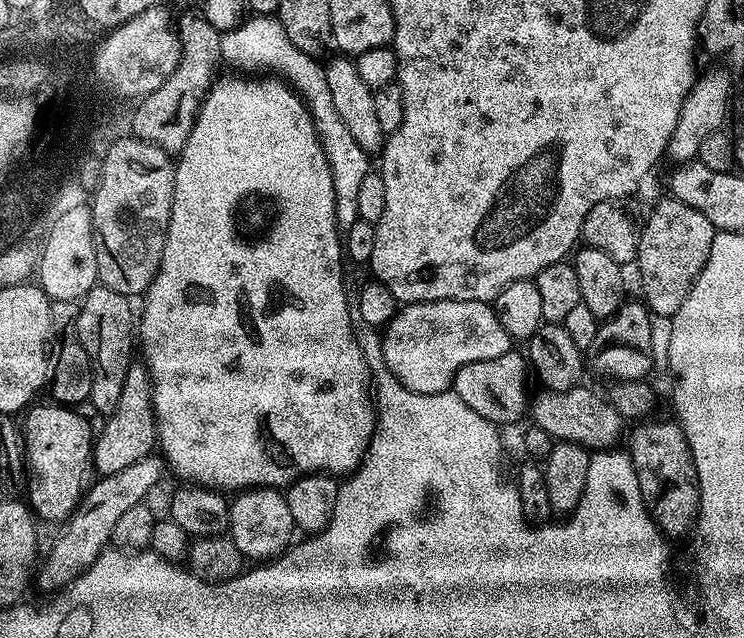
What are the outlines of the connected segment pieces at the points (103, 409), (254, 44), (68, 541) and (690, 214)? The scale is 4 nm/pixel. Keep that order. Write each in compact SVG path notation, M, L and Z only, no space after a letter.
M103 286L91 288L84 299L79 301L80 313L76 319L76 333L92 360L92 385L88 400L104 418L111 416L118 406L118 397L122 395L122 385L126 382L126 370L134 362L132 304L133 301L129 297Z
M251 15L243 19L231 30L220 35L221 59L244 68L276 68L283 73L294 86L303 94L305 103L316 124L316 132L320 135L321 144L325 147L328 165L332 170L335 184L336 224L342 232L348 231L359 220L357 214L359 185L370 171L369 153L366 153L358 142L351 137L350 130L338 116L334 109L334 100L331 97L329 83L326 82L323 63L316 62L316 58L309 52L298 50L290 36L286 34L279 17Z
M153 454L138 458L138 462L118 470L118 474L100 476L97 484L85 491L79 506L57 535L54 554L47 556L39 565L38 584L40 580L41 586L47 590L59 590L86 571L100 557L100 553L109 547L114 537L114 526L118 526L118 518L122 518L130 506L145 503L144 495L164 476L164 464L166 466L163 455Z
M671 198L658 201L652 213L642 220L634 264L640 267L639 295L653 316L673 317L682 302L686 302L686 294L690 294L698 274L706 266L706 258L710 258L710 246L717 231L706 214Z

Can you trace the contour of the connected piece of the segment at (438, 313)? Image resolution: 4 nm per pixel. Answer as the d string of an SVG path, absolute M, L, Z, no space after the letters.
M435 300L405 304L382 332L385 369L418 394L438 394L453 387L458 370L470 362L493 360L513 351L514 341L498 322L496 309L482 300Z

